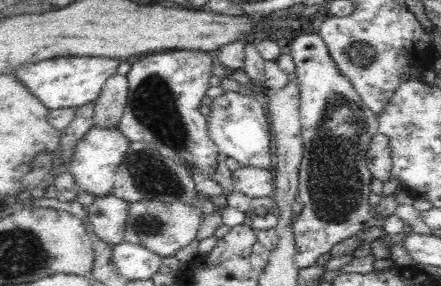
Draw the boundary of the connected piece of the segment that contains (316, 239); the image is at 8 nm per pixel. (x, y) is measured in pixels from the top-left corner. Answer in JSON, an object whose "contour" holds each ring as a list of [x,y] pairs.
{"contour":[[[298,34],[294,35],[285,45],[286,51],[291,55],[293,61],[295,62],[295,73],[297,78],[297,83],[299,84],[300,91],[300,102],[299,102],[299,113],[300,113],[300,122],[301,122],[301,137],[302,142],[304,143],[303,148],[303,156],[300,164],[300,172],[299,172],[299,193],[300,202],[303,204],[302,211],[299,214],[298,219],[294,221],[292,224],[292,233],[294,233],[294,243],[296,243],[296,254],[294,254],[294,258],[297,264],[297,267],[306,268],[308,266],[312,266],[315,264],[316,260],[322,256],[322,254],[326,254],[329,252],[334,244],[338,244],[338,242],[342,242],[345,238],[350,238],[350,236],[359,235],[362,230],[366,230],[366,228],[370,228],[370,226],[378,226],[378,224],[374,224],[374,217],[371,214],[370,204],[368,203],[368,196],[371,193],[371,181],[373,180],[372,173],[369,171],[367,165],[367,150],[372,137],[378,133],[377,128],[379,125],[377,114],[374,111],[367,108],[366,105],[363,104],[362,99],[359,97],[359,94],[354,89],[353,84],[346,78],[346,76],[340,73],[340,69],[336,66],[334,59],[330,56],[329,49],[326,47],[324,40],[318,34]]]}

